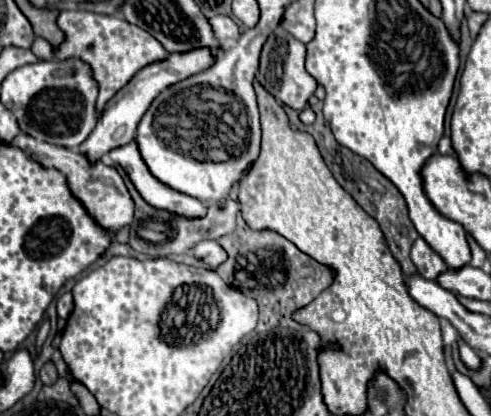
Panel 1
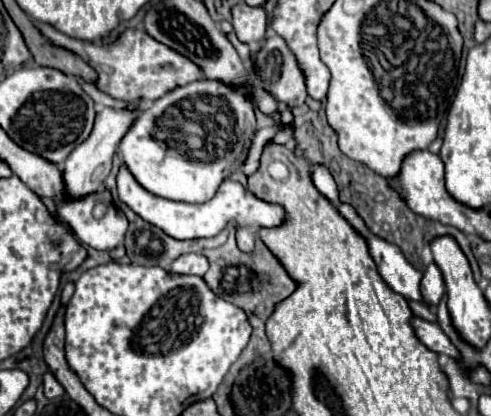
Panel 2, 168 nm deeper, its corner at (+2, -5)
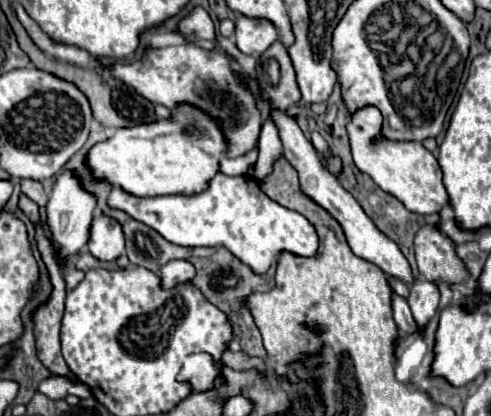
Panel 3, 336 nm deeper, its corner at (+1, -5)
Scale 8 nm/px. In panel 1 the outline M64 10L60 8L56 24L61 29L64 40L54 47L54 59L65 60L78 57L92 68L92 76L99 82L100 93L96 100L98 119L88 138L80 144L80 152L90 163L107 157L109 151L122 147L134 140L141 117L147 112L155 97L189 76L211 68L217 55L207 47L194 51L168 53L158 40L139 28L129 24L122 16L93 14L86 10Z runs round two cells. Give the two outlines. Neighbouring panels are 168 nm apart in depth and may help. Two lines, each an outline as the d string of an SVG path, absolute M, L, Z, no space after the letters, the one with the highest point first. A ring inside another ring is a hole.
M76 7L73 9L60 8L56 24L61 29L64 40L59 47L54 47L54 59L78 57L92 68L92 76L100 85L100 93L96 100L96 113L100 114L103 113L107 102L125 84L130 83L137 71L142 71L147 64L162 62L168 56L168 52L149 32L129 24L122 16L105 16L106 14L93 14Z
M207 47L194 48L194 51L168 53L166 59L162 62L147 64L142 71L137 71L130 83L125 84L109 102L105 105L103 113L98 115L95 128L89 134L88 138L80 144L80 152L87 156L90 163L96 163L100 159L107 157L109 151L122 147L124 144L134 140L136 128L139 126L141 117L147 112L149 106L155 97L189 76L199 74L208 68L211 68L217 61L217 55L212 55L212 51Z

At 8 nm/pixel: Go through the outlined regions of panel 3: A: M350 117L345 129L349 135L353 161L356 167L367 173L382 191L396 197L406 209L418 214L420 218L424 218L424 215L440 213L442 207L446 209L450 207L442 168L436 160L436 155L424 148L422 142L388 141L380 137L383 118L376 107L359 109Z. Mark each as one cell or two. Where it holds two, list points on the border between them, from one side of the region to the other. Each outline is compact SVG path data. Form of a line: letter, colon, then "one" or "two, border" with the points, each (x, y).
A: one

